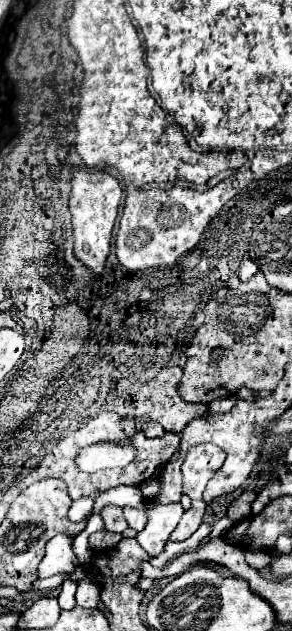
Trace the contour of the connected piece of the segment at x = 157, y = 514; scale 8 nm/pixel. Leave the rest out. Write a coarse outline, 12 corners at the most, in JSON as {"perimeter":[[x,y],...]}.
{"perimeter":[[149,503],[147,525],[137,533],[139,545],[151,555],[183,515],[181,503]]}

